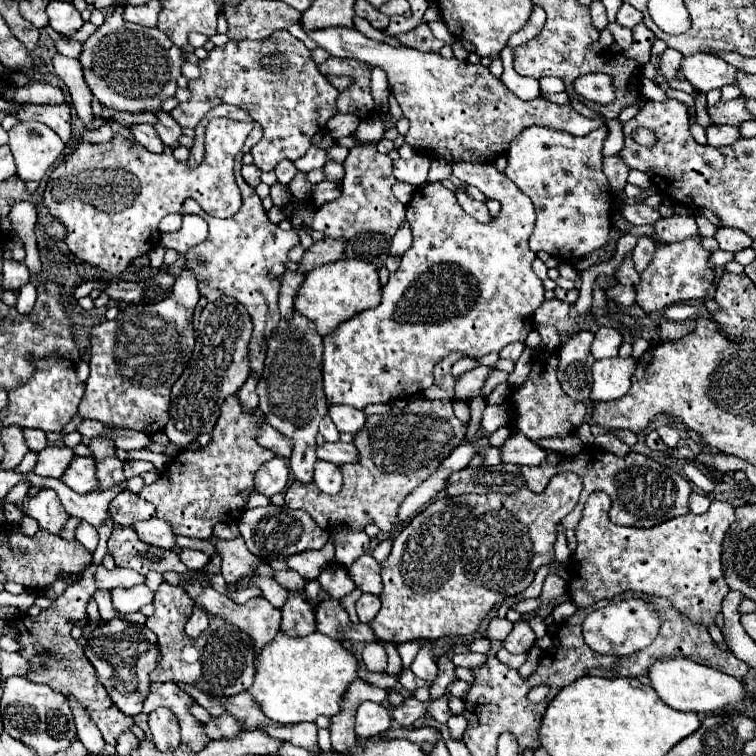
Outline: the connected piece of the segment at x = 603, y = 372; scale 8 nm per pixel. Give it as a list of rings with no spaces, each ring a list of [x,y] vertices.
[[[611,358],[597,360],[593,364],[593,400],[617,400],[631,388],[631,376],[635,372],[635,358]]]

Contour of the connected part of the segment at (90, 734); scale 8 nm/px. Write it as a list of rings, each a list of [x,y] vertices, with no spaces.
[[[69,698],[69,706],[73,710],[75,716],[75,724],[77,724],[77,738],[81,740],[81,744],[91,752],[91,754],[103,754],[105,750],[105,740],[99,732],[99,728],[91,722],[91,718],[85,714],[83,706],[77,704],[73,698]]]

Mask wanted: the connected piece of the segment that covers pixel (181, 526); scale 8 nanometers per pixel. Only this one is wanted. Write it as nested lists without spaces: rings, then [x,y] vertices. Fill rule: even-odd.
[[[233,394],[221,406],[219,420],[217,420],[215,428],[211,430],[211,442],[199,450],[181,450],[171,460],[171,464],[167,464],[167,468],[159,474],[159,480],[153,482],[151,486],[143,486],[139,496],[143,500],[155,504],[157,516],[165,522],[171,522],[173,530],[177,534],[189,536],[189,538],[211,538],[215,524],[219,524],[219,522],[233,524],[241,518],[241,514],[247,510],[249,496],[255,492],[255,484],[253,484],[255,472],[259,470],[259,466],[263,462],[275,458],[275,454],[271,454],[271,450],[259,446],[259,442],[257,442],[263,422],[265,422],[265,418],[259,414],[259,410],[245,410],[239,396]]]

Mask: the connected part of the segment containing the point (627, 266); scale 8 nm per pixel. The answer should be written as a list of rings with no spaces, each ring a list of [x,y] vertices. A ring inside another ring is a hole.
[[[627,256],[625,260],[623,260],[623,264],[621,264],[621,268],[615,272],[615,276],[617,276],[617,280],[621,282],[621,284],[625,284],[625,286],[639,286],[639,282],[641,282],[641,278],[639,278],[639,274],[635,272],[635,268],[633,268],[633,260],[631,260],[631,256]]]

